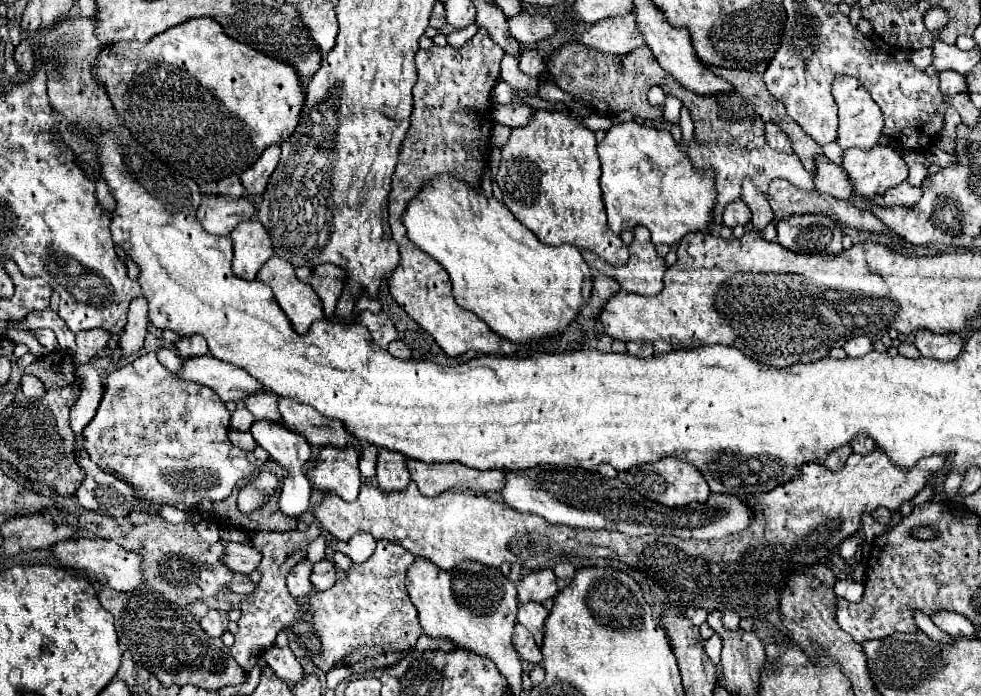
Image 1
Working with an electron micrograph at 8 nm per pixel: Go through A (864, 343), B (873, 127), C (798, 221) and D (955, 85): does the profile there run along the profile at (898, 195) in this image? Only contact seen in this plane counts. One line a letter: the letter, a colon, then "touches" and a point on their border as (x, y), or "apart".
A: apart
B: apart
C: apart
D: apart

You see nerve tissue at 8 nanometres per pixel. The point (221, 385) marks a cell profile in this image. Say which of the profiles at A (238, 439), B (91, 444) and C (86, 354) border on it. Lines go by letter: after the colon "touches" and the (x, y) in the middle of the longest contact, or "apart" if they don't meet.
A: apart
B: touches (202, 385)
C: apart

